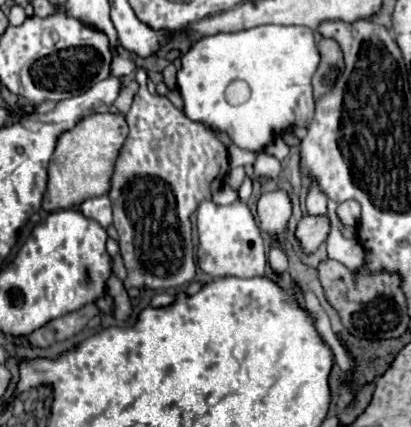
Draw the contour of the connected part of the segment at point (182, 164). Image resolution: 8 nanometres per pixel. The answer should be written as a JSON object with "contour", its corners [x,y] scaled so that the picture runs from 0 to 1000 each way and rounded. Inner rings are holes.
{"contour":[[[336,162],[328,187],[341,201],[321,255],[307,265],[307,288],[316,316],[307,340],[292,349],[282,391],[268,419],[263,461],[277,494],[277,532],[292,550],[292,593],[311,635],[311,667],[331,677],[414,677],[453,667],[472,653],[472,597],[467,597],[467,550],[462,550],[462,504],[477,494],[482,475],[511,466],[526,443],[540,438],[545,410],[555,400],[555,354],[526,326],[516,302],[491,288],[457,279],[433,260],[404,227],[365,222],[358,208],[355,164]]]}

